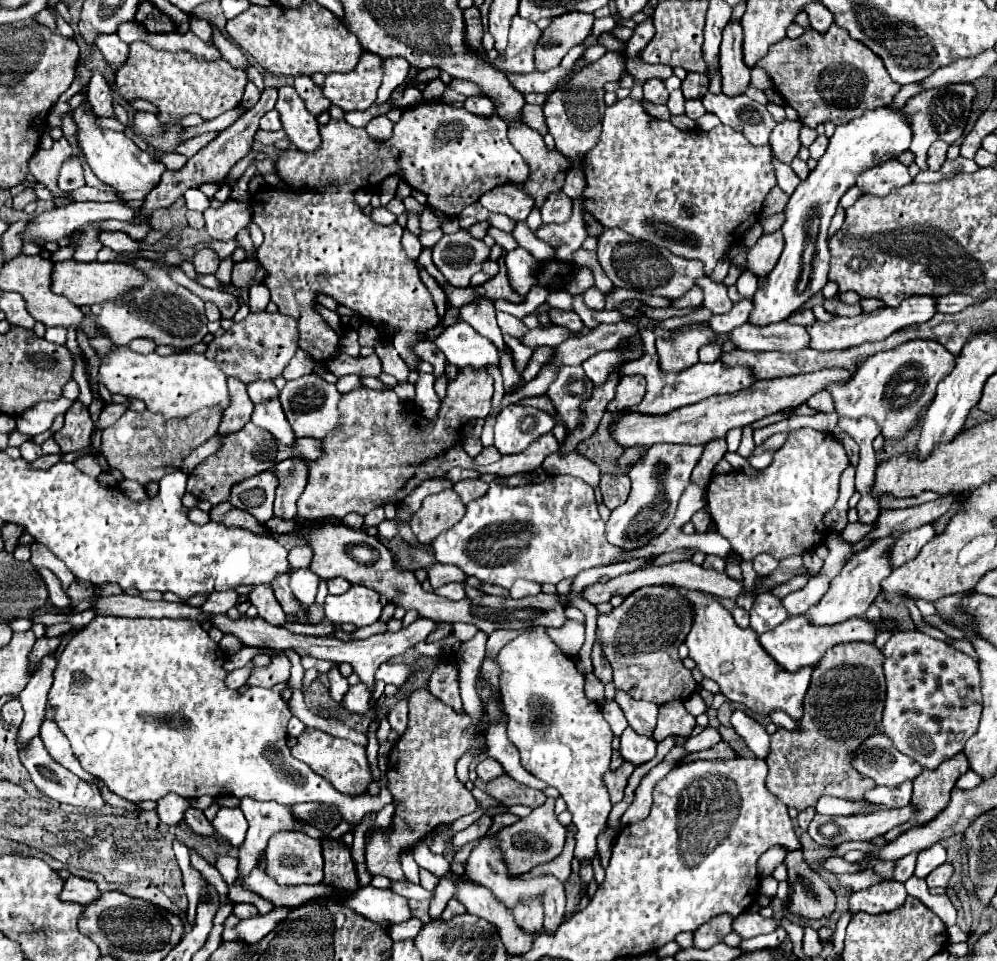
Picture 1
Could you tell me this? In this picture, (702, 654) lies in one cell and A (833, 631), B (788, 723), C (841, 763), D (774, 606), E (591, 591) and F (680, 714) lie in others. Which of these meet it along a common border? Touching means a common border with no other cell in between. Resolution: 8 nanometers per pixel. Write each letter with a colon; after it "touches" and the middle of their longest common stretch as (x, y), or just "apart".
A: touches (777, 662)
B: touches (785, 712)
C: touches (804, 695)
D: touches (754, 630)
E: touches (700, 591)
F: apart

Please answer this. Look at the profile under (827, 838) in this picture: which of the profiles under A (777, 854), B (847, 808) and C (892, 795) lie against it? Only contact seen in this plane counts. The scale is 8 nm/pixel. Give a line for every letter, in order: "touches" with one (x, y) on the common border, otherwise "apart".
A: apart
B: touches (842, 815)
C: touches (897, 807)

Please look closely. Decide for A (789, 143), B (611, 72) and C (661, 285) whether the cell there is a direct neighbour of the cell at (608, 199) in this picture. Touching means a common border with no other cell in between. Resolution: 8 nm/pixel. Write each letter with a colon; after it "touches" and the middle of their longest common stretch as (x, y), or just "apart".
A: touches (772, 150)
B: touches (597, 137)
C: touches (659, 247)

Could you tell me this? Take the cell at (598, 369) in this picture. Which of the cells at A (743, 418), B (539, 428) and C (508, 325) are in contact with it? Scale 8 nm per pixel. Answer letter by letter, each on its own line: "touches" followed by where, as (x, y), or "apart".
A: apart
B: apart
C: apart

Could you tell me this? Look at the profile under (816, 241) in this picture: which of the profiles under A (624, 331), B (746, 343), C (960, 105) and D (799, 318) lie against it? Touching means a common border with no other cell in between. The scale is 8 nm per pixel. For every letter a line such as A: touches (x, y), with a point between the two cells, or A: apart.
A: apart
B: touches (766, 324)
C: touches (909, 127)
D: touches (795, 311)

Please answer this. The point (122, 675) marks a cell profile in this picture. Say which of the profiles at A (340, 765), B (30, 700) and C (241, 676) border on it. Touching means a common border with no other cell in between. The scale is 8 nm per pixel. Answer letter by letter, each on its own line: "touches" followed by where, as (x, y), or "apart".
A: touches (323, 777)
B: touches (50, 686)
C: touches (227, 686)

